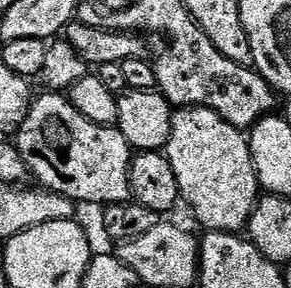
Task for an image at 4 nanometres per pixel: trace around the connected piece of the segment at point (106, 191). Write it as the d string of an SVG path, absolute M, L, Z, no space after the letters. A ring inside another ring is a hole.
M46 92L43 95L43 98L35 97L31 101L28 116L16 135L18 151L33 181L39 187L68 196L76 204L95 202L98 208L105 208L117 202L131 201L132 147L126 137L115 127L92 124L92 120L80 116L80 112L76 112L76 108L70 103L69 97L58 92Z

